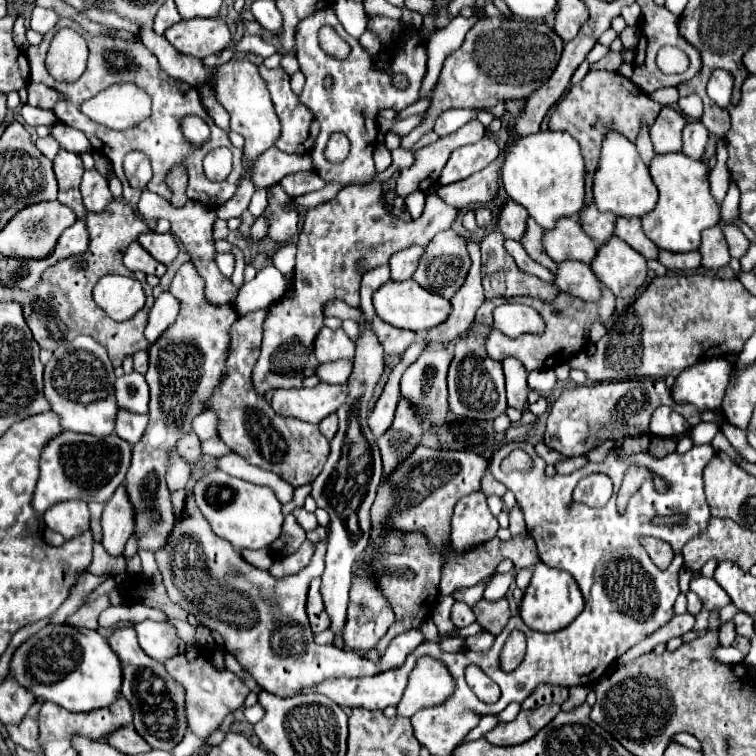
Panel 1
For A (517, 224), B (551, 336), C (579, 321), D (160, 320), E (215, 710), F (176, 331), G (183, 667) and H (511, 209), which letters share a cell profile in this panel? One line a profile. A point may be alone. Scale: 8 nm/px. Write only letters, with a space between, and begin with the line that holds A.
A H
B C
D
E G
F

